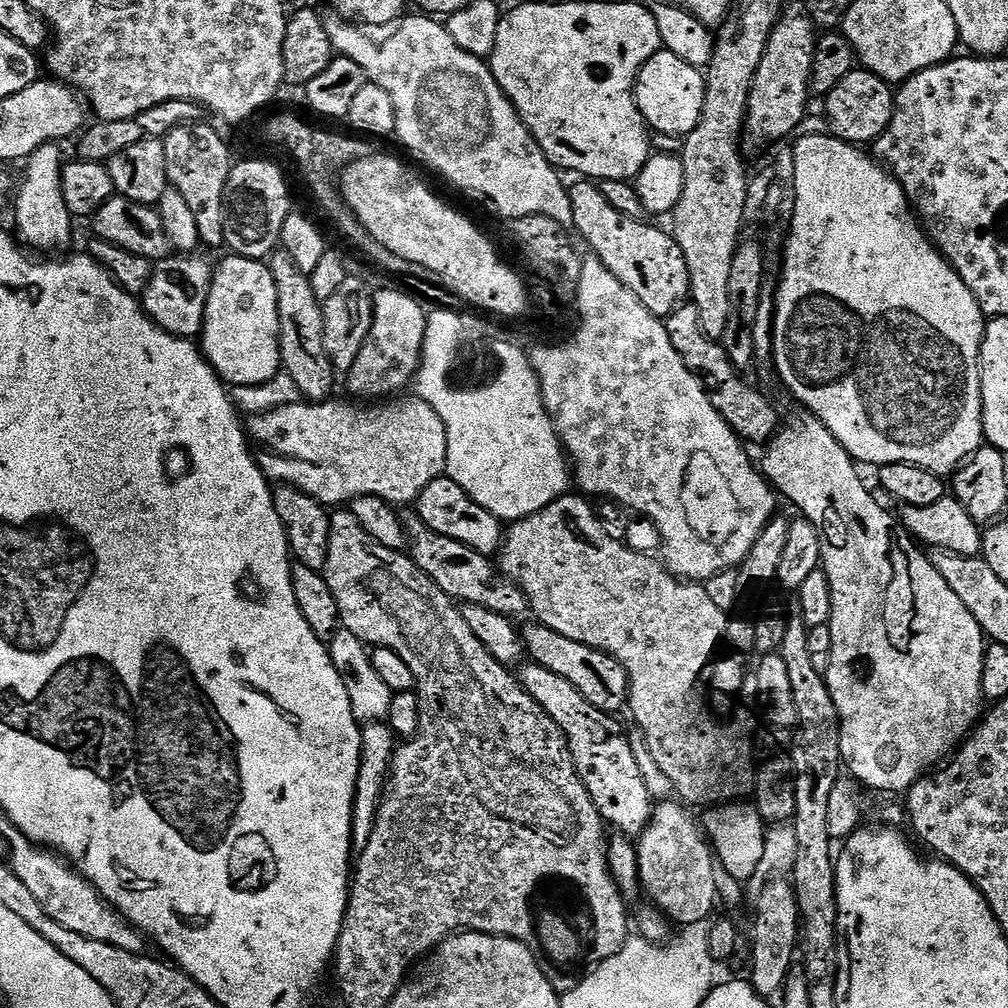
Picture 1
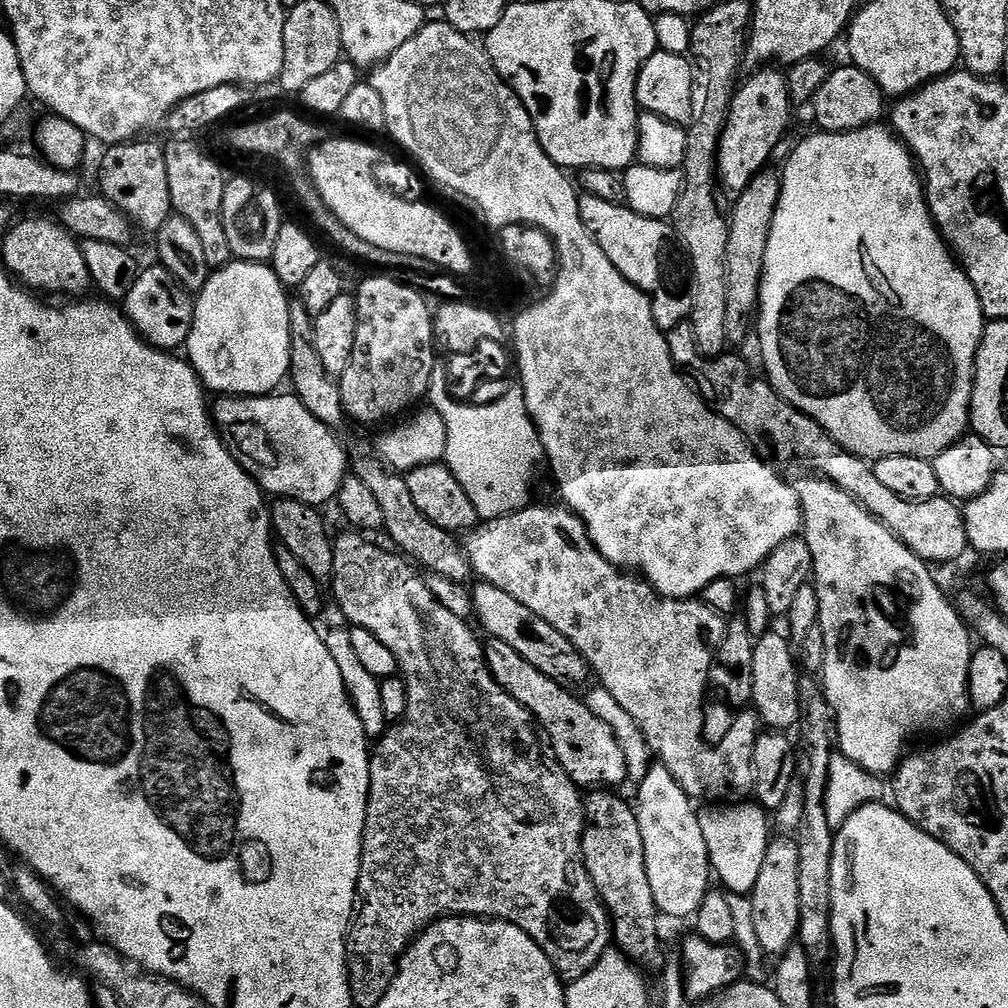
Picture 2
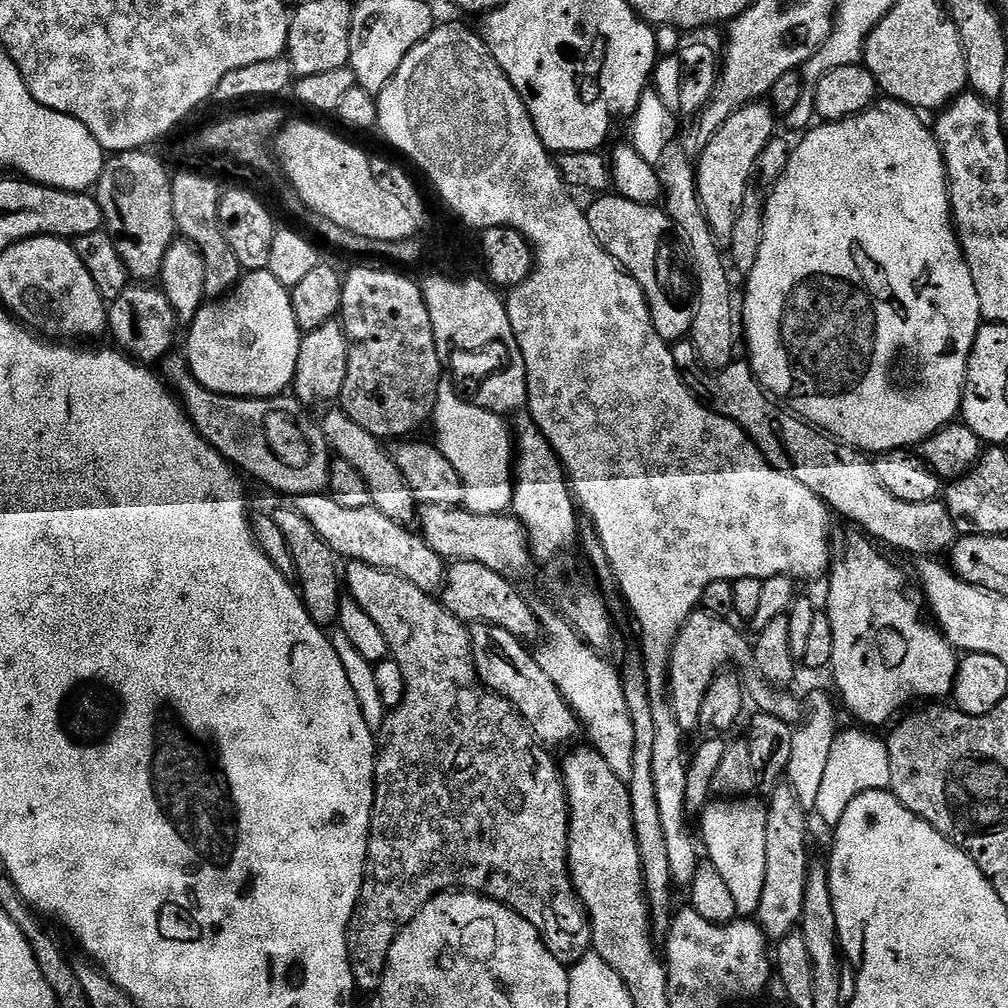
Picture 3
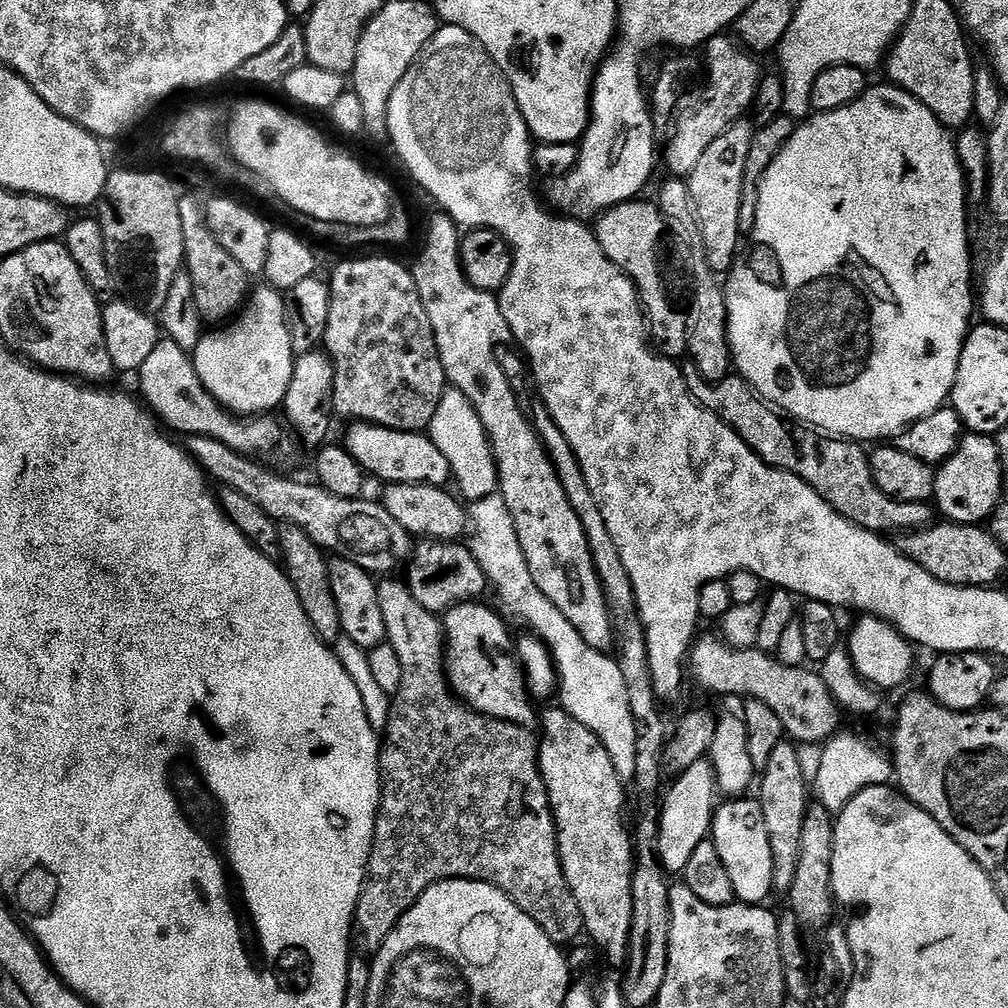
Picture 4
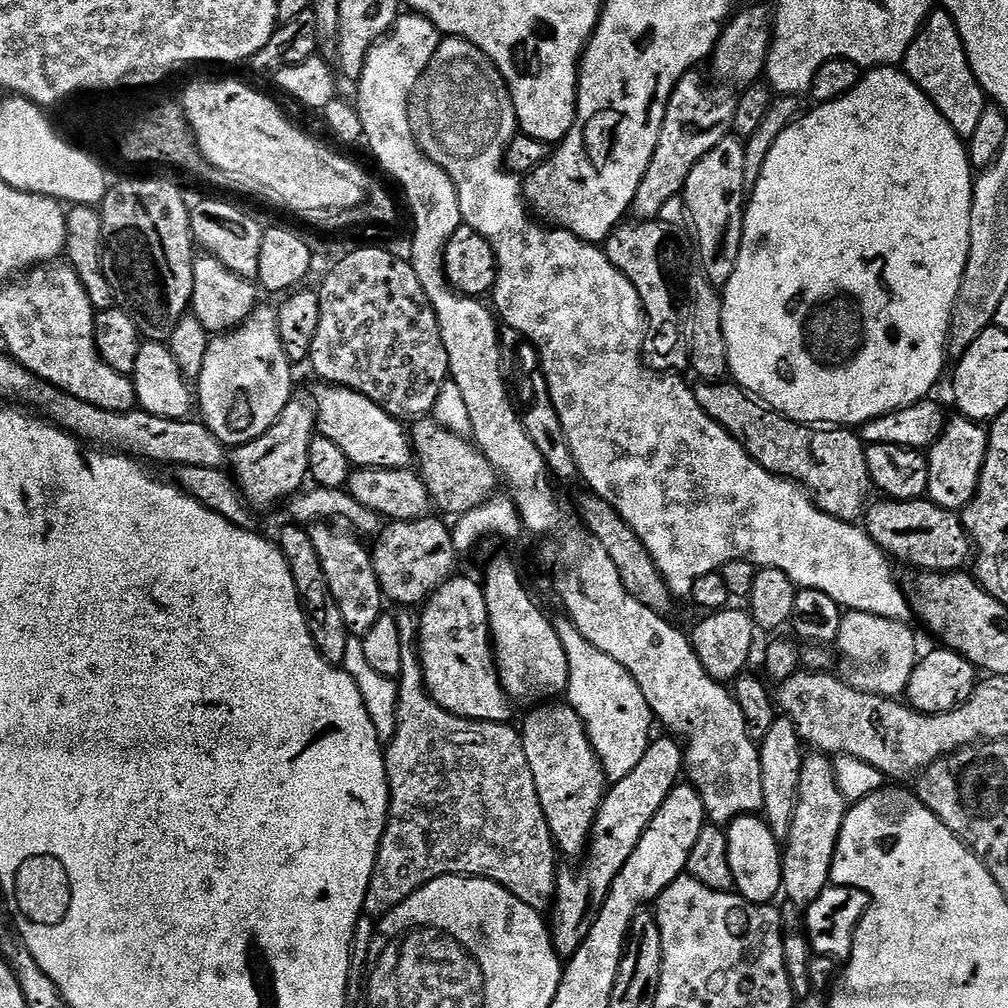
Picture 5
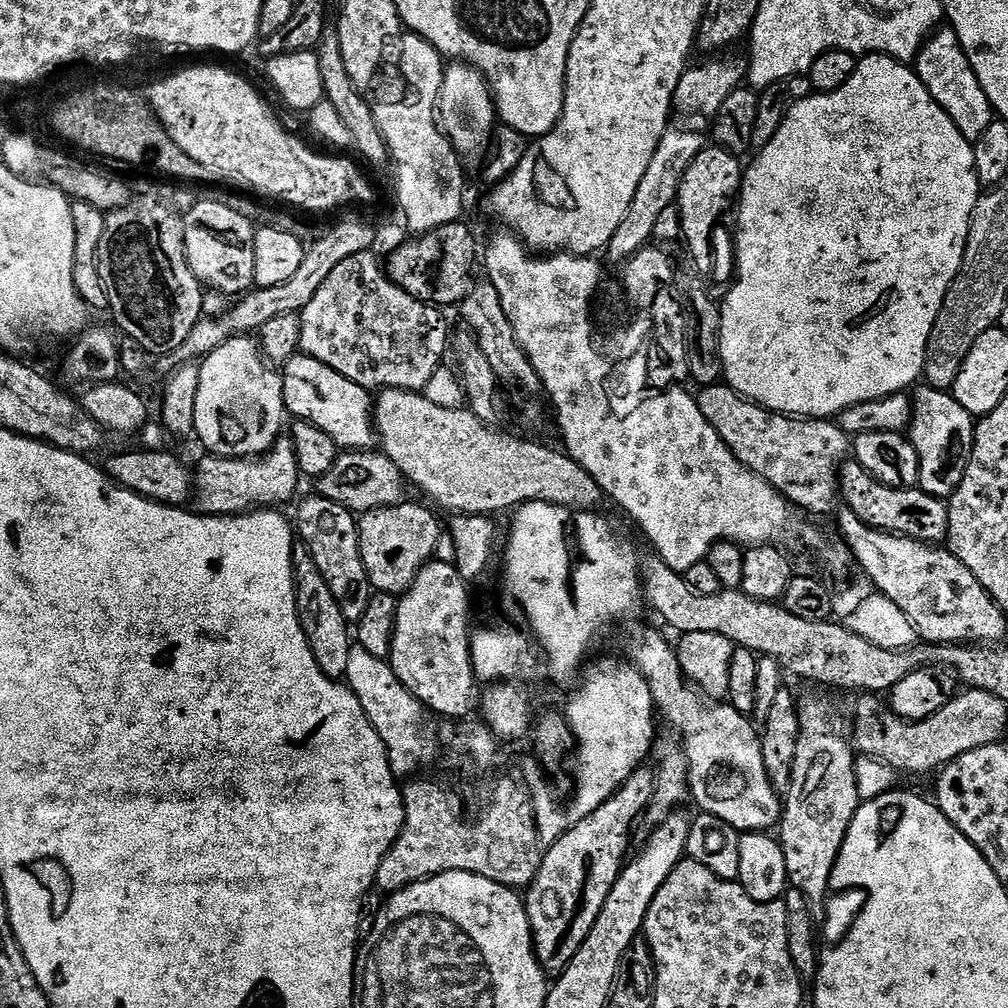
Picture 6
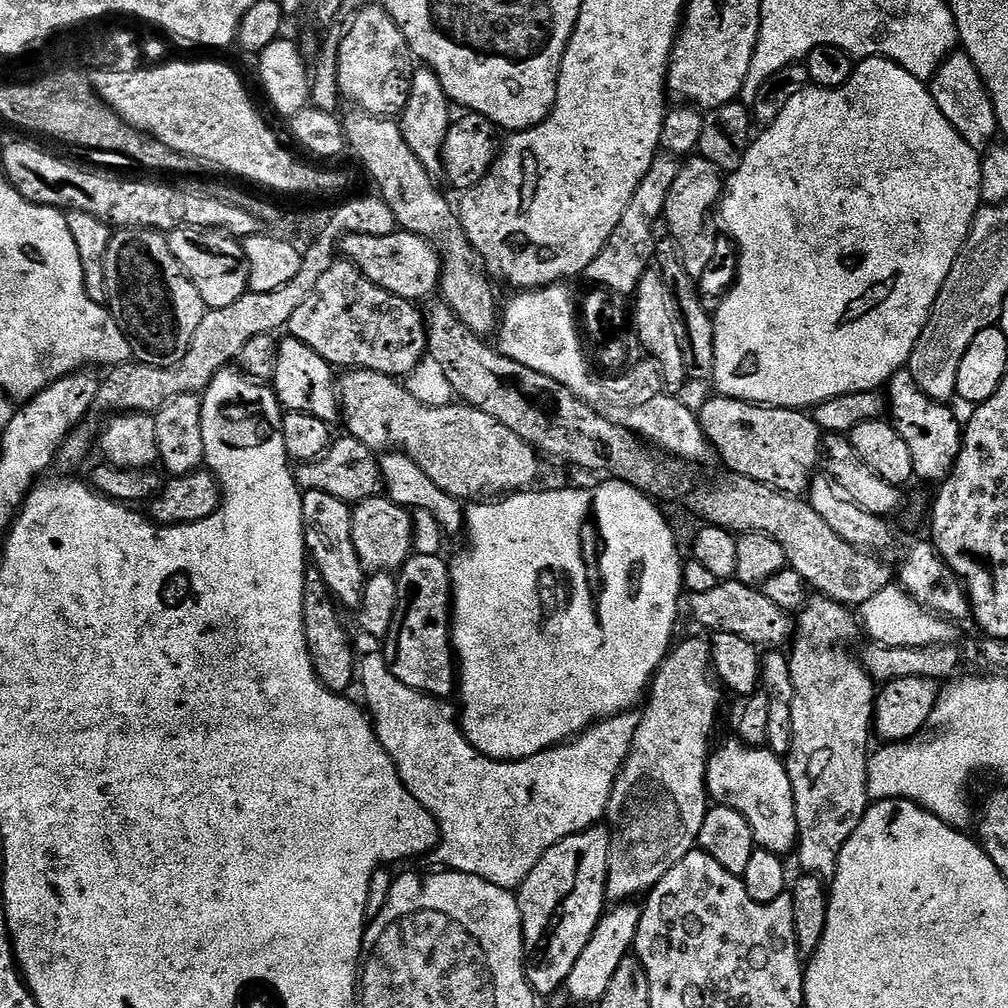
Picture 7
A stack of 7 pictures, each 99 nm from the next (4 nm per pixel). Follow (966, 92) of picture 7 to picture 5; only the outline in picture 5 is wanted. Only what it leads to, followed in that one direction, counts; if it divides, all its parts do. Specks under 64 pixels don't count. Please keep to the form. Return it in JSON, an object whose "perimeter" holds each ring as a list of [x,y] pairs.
{"perimeter":[[[943,10],[928,13],[928,19],[904,56],[902,71],[931,98],[942,118],[946,118],[961,140],[967,142],[982,119],[986,97],[974,70],[970,70],[964,43],[950,13]]]}

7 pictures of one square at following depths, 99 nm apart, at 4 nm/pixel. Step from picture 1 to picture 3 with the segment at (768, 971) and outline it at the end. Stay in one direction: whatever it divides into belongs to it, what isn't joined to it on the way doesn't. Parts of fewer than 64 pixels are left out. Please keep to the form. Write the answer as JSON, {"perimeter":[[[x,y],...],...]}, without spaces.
{"perimeter":[[[787,782],[777,784],[775,790],[767,797],[766,807],[766,882],[762,882],[762,900],[758,902],[754,920],[764,931],[769,941],[781,940],[786,934],[797,931],[802,918],[802,902],[808,881],[808,816],[809,813],[802,806],[798,806],[798,794]]]}

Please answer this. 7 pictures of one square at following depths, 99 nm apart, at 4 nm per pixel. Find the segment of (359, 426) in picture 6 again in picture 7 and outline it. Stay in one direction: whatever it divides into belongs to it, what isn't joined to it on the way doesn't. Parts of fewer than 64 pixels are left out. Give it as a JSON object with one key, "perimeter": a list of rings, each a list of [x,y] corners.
{"perimeter":[[[291,334],[285,335],[278,344],[280,357],[276,363],[276,373],[272,375],[270,384],[274,389],[281,409],[284,412],[309,412],[314,418],[322,418],[329,422],[339,421],[340,393],[338,376],[333,365],[328,364],[306,342],[298,342]]]}

